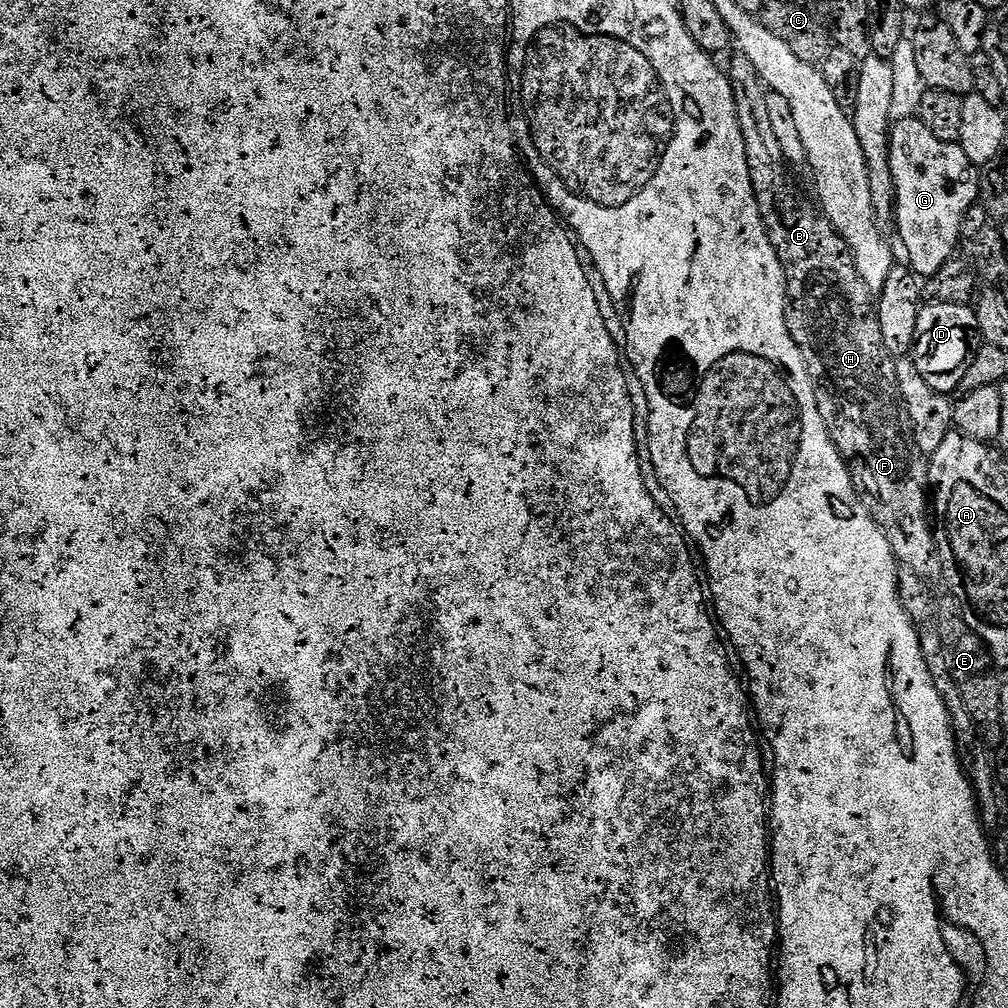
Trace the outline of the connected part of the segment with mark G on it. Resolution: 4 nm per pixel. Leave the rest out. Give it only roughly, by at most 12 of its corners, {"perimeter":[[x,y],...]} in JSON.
{"perimeter":[[918,118],[891,125],[894,227],[912,272],[957,255],[981,169]]}

